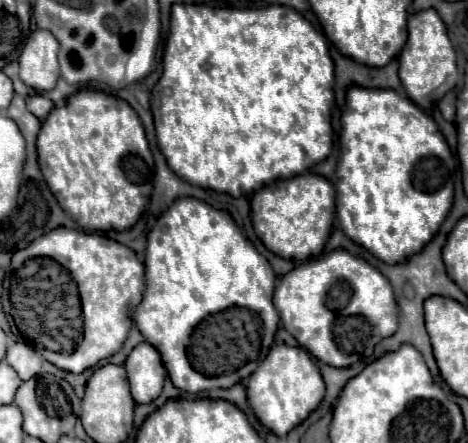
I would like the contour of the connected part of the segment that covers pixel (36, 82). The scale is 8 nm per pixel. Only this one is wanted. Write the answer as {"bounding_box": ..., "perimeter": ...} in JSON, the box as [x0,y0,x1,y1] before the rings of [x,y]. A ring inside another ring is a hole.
{"bounding_box":[20,29,60,91],"perimeter":[[[38,29],[24,43],[20,63],[20,79],[36,91],[50,91],[60,77],[58,41],[50,31]]]}

